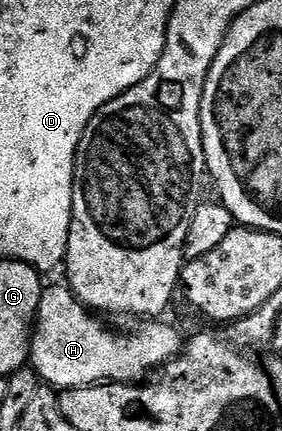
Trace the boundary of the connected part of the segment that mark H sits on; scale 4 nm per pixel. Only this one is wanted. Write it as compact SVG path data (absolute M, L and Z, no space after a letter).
M63 283L53 288L45 287L40 294L40 305L36 315L36 327L32 333L32 350L30 364L35 369L39 379L45 385L56 390L65 388L82 388L90 384L135 384L149 379L157 370L175 360L182 351L182 339L176 328L160 322L144 322L137 332L115 332L103 324L99 315L93 314L85 308L71 288Z

